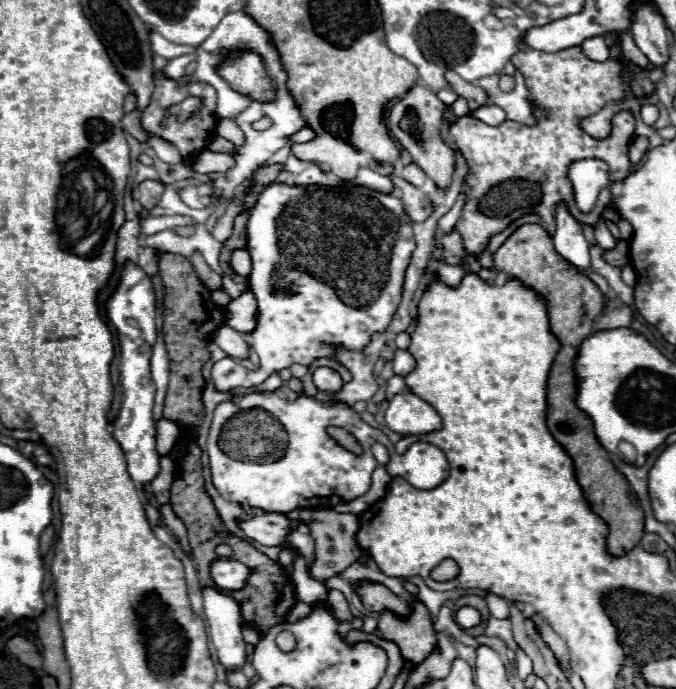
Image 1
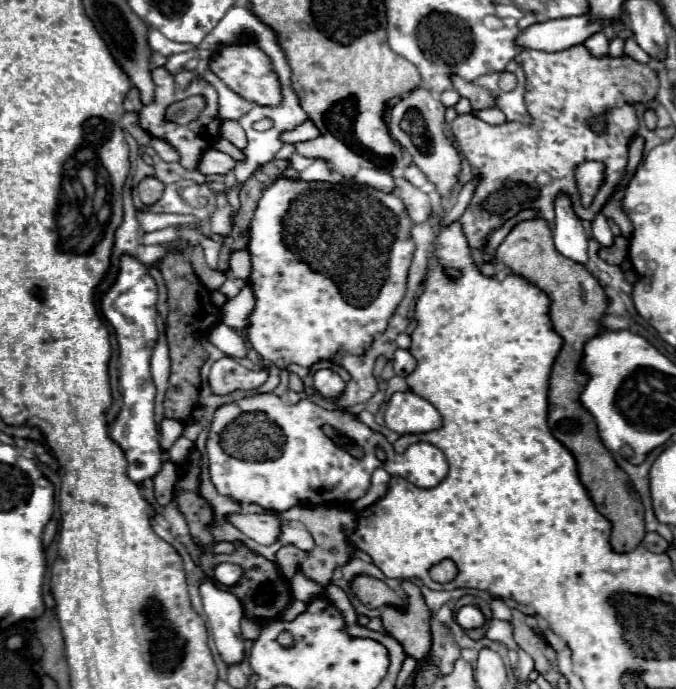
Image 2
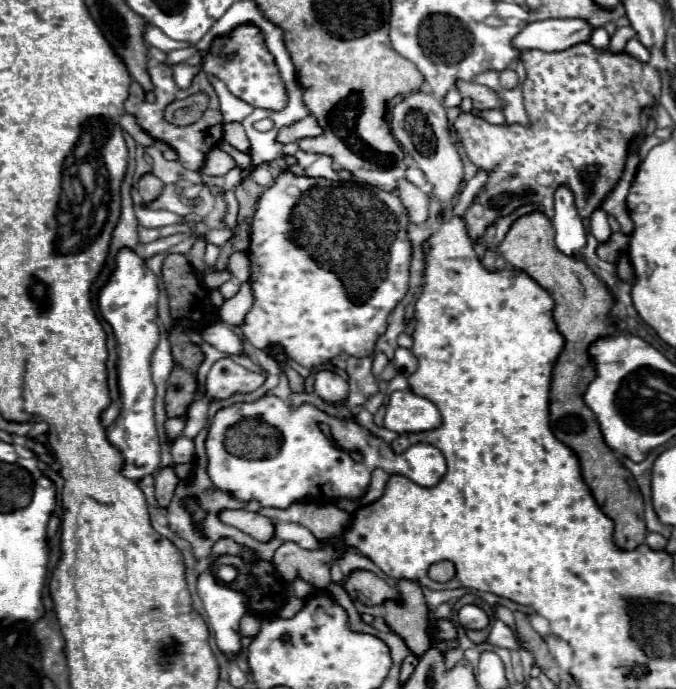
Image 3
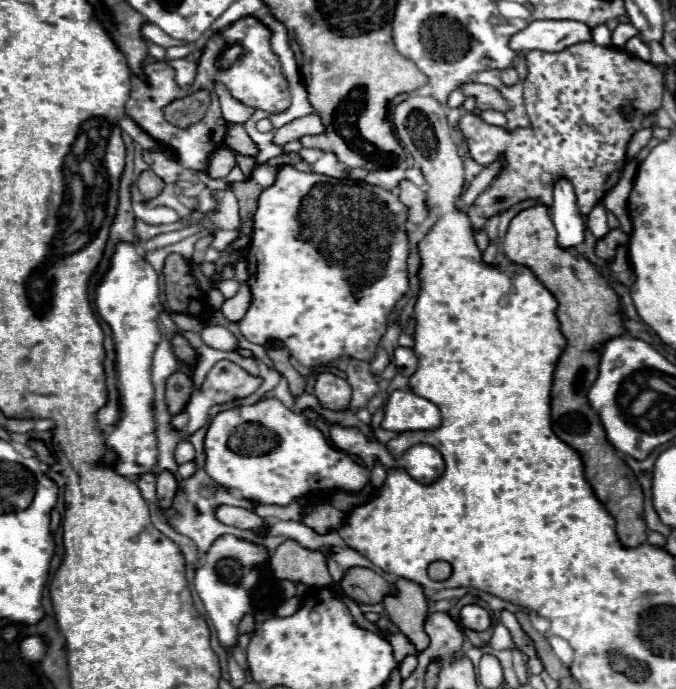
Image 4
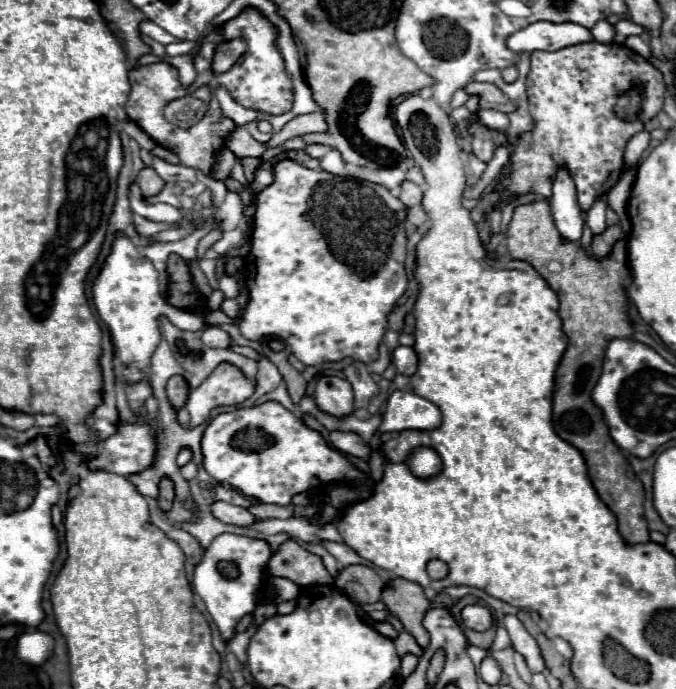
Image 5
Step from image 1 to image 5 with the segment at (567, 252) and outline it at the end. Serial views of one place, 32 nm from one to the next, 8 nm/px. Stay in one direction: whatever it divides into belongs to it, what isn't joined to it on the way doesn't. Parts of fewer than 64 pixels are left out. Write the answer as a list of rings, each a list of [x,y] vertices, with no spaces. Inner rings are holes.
[[[558,170],[552,182],[552,200],[550,200],[552,216],[556,228],[566,242],[580,242],[584,218],[576,202],[576,186],[572,176],[566,170]]]

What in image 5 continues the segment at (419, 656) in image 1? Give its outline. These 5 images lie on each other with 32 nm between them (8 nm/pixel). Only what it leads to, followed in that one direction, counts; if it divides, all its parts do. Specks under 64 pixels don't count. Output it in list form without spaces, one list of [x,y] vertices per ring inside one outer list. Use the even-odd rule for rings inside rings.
[[[396,578],[392,586],[388,586],[382,594],[382,602],[390,614],[394,614],[406,632],[410,632],[420,648],[430,644],[430,636],[422,626],[424,614],[430,608],[430,602],[420,584],[408,582],[404,578]]]

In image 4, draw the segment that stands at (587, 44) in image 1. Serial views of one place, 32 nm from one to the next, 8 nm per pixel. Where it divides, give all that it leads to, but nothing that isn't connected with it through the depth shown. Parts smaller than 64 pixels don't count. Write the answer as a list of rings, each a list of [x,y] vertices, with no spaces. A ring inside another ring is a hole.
[[[602,24],[602,26],[596,26],[592,30],[592,42],[594,44],[600,44],[600,46],[610,46],[610,38],[612,38],[612,32]]]

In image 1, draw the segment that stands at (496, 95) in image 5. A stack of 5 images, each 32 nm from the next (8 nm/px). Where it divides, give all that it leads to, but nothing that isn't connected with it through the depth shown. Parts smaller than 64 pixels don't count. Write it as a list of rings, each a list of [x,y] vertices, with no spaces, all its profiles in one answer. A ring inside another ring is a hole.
[[[446,72],[444,78],[448,80],[450,88],[452,88],[458,96],[462,96],[462,98],[468,100],[470,110],[476,110],[476,108],[480,108],[480,106],[484,106],[484,104],[488,102],[488,96],[486,96],[486,92],[484,92],[480,86],[474,86],[474,84],[462,80],[460,76],[456,76],[456,72]]]

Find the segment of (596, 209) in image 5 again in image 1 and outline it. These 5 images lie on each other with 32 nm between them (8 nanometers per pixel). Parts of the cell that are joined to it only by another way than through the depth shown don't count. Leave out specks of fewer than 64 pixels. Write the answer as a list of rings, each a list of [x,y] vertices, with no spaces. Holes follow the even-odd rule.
[[[600,220],[600,222],[596,224],[594,234],[596,234],[596,242],[598,242],[598,246],[600,246],[602,250],[612,250],[612,248],[616,246],[616,238],[608,232],[604,220]]]

